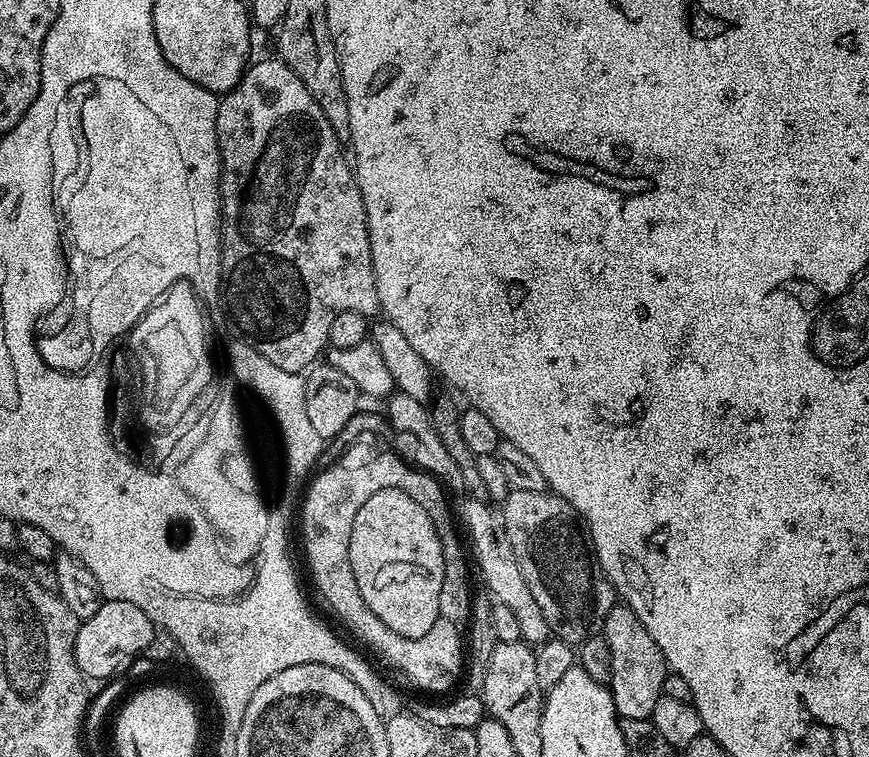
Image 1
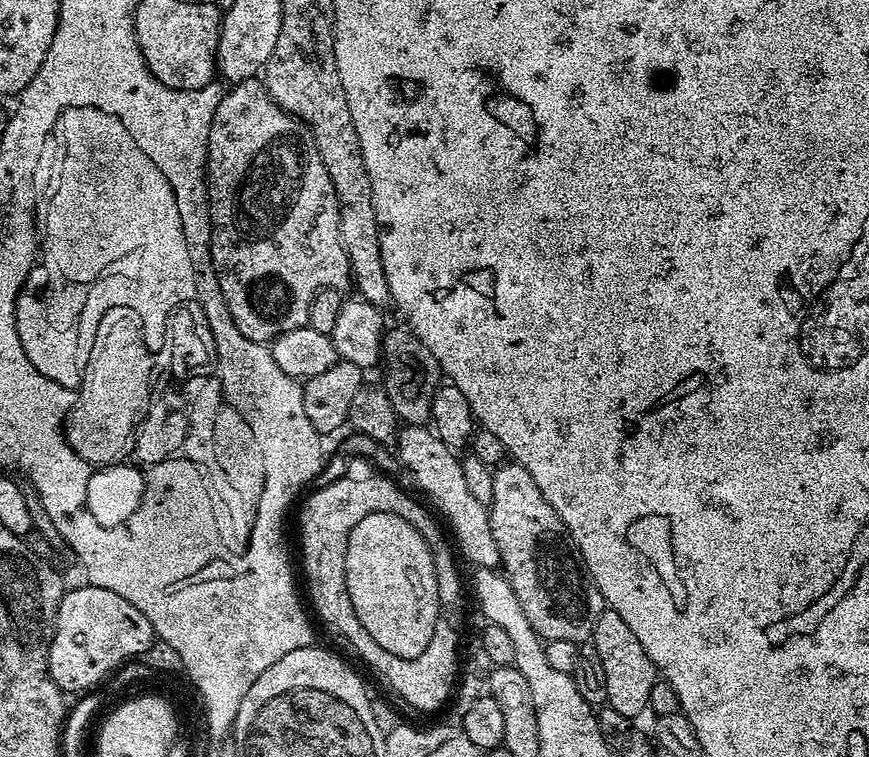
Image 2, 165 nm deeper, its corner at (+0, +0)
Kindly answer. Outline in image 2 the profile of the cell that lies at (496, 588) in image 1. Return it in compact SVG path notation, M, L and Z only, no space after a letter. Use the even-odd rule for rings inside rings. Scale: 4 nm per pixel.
M404 426L398 432L398 459L406 472L416 479L417 486L436 503L435 511L441 517L448 516L459 555L464 555L476 568L499 569L498 542L494 542L494 530L490 530L488 509L482 502L475 500L466 487L466 477L462 475L460 465L461 457L448 448L431 427Z

